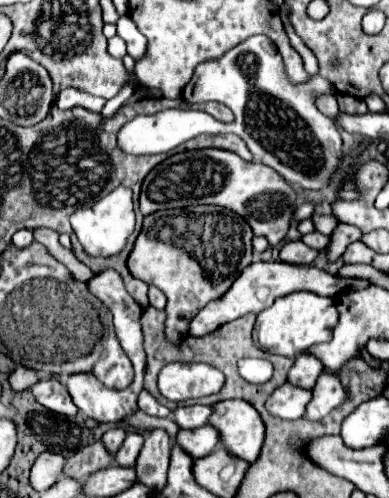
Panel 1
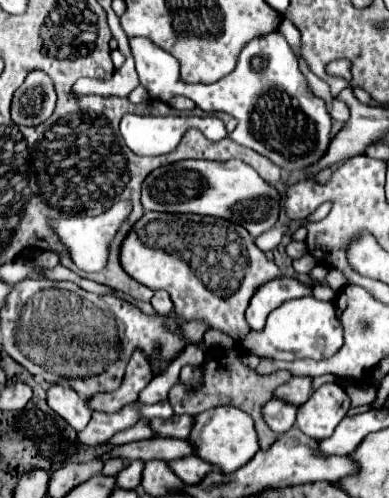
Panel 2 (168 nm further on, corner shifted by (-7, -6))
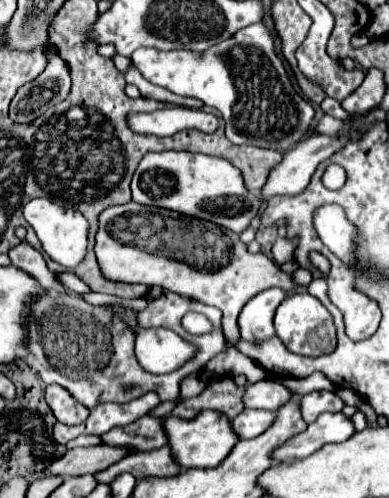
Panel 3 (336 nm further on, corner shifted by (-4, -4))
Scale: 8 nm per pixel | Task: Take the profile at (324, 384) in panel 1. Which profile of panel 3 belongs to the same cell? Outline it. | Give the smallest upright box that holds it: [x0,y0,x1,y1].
[300,390,344,424]

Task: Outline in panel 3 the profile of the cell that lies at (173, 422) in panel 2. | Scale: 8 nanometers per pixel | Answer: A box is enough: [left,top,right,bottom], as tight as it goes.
[100,416,168,452]

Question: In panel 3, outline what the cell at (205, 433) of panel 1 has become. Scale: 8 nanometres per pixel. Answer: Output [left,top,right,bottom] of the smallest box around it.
[44,446,128,476]

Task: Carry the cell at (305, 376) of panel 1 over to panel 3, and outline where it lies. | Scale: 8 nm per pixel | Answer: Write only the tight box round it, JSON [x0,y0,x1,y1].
[244,378,292,412]

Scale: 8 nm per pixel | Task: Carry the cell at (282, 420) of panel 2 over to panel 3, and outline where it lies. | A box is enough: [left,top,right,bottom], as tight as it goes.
[232,410,274,440]

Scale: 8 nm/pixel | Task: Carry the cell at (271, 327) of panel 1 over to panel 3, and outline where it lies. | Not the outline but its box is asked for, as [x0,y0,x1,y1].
[274,294,336,356]

